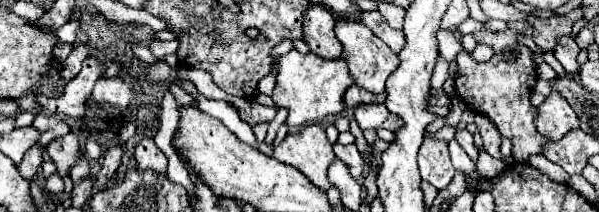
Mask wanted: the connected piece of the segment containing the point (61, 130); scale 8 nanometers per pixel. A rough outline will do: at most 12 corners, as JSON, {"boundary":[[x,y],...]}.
{"boundary":[[40,112],[34,126],[42,132],[38,144],[48,146],[70,132],[60,116]]}

